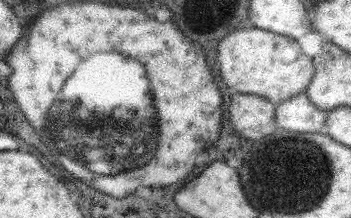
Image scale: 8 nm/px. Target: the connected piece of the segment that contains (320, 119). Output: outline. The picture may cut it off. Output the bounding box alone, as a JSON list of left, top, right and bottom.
[274,93,327,134]

